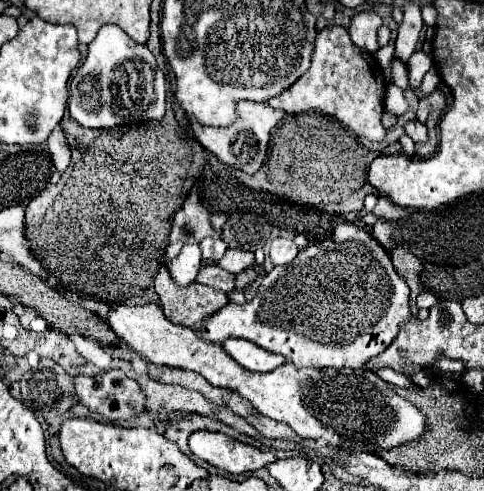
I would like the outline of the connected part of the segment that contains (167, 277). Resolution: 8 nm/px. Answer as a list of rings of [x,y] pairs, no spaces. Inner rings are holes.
[[[163,265],[155,277],[155,293],[161,299],[161,309],[171,323],[195,327],[207,315],[213,315],[229,303],[221,289],[191,283],[191,287],[179,287],[167,267]]]

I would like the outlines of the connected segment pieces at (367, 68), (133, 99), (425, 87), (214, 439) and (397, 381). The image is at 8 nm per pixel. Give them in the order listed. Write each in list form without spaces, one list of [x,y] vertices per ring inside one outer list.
[[[333,25],[317,33],[309,71],[287,91],[269,99],[267,103],[289,115],[305,111],[331,115],[337,121],[341,121],[347,129],[355,131],[355,135],[367,137],[369,141],[383,141],[385,127],[381,123],[381,115],[383,115],[385,87],[387,83],[375,57],[359,51],[359,47],[351,43],[347,29]]]
[[[105,25],[91,41],[85,63],[79,65],[71,79],[69,95],[69,113],[79,125],[89,129],[113,129],[119,125],[159,121],[165,115],[167,81],[145,45],[135,43],[121,27]]]
[[[433,65],[429,71],[427,71],[427,75],[423,77],[423,85],[421,85],[421,93],[423,95],[429,95],[433,89],[437,89],[437,85],[441,83],[441,79],[439,79],[439,71],[437,71],[437,67]]]
[[[195,431],[189,437],[189,447],[199,459],[231,475],[257,471],[275,461],[273,453],[261,451],[257,447],[245,445],[237,439],[213,431]]]
[[[383,369],[383,371],[379,373],[379,377],[381,377],[381,379],[385,379],[387,383],[391,383],[391,385],[405,387],[405,389],[413,389],[413,387],[411,387],[411,385],[413,385],[413,381],[411,381],[409,377],[405,377],[405,375],[399,375],[399,373],[395,373],[393,369],[391,369],[391,371],[389,371],[389,369],[387,369],[387,371]]]

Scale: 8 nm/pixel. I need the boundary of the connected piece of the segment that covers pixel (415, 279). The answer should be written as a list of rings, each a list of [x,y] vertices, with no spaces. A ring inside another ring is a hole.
[[[395,247],[393,249],[393,265],[399,271],[399,275],[403,275],[403,279],[407,281],[409,289],[411,289],[411,311],[413,315],[417,313],[417,305],[415,305],[415,295],[419,295],[423,291],[423,285],[419,281],[419,273],[423,269],[421,261],[417,257],[413,257],[411,253],[407,253],[403,247]]]

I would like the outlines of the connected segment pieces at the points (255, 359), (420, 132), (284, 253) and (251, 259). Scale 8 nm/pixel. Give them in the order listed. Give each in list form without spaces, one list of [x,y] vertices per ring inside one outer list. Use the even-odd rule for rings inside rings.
[[[225,339],[223,341],[223,349],[245,369],[255,371],[255,373],[269,373],[275,367],[283,365],[285,359],[281,355],[263,351],[261,347],[257,347],[251,341],[245,339]]]
[[[409,121],[409,123],[405,125],[405,133],[407,133],[415,143],[425,143],[425,141],[429,139],[427,127],[425,127],[423,123],[419,123],[419,121]]]
[[[273,239],[271,251],[269,251],[275,267],[277,265],[289,265],[297,257],[297,253],[299,253],[299,249],[293,245],[291,239]]]
[[[229,249],[225,253],[225,257],[219,261],[219,267],[237,275],[241,271],[245,271],[247,267],[251,267],[255,263],[255,255],[253,253],[247,253],[247,251],[241,251],[241,249]]]

